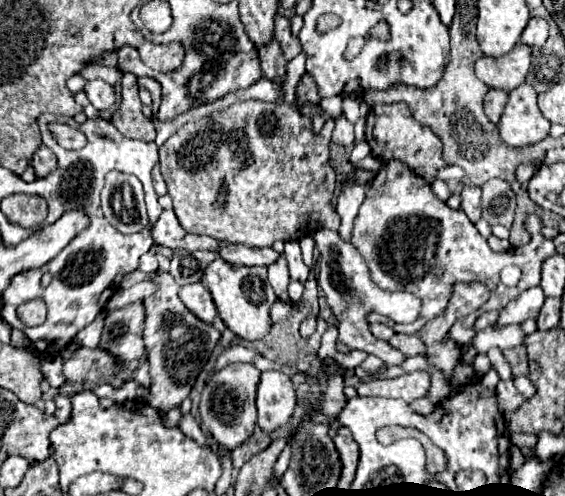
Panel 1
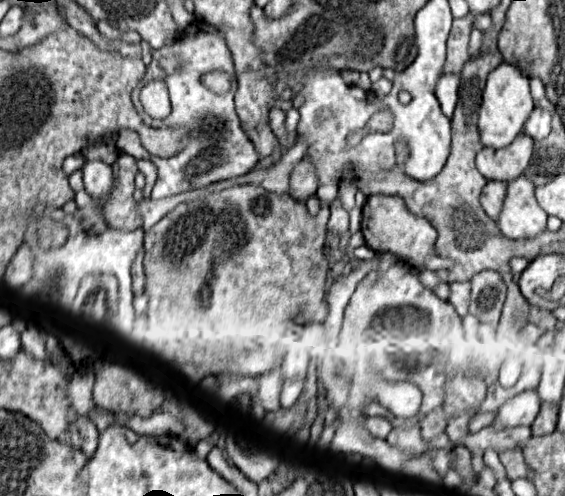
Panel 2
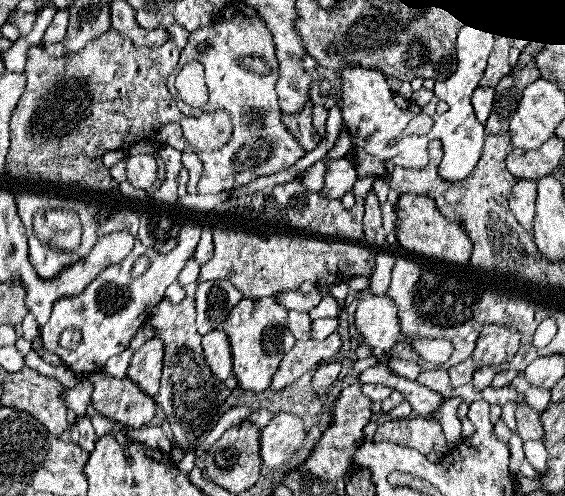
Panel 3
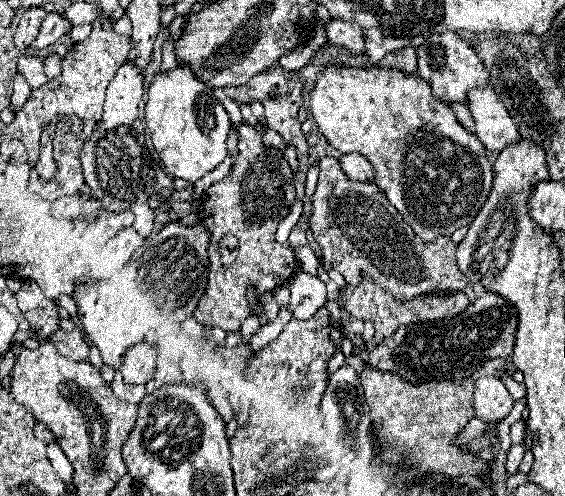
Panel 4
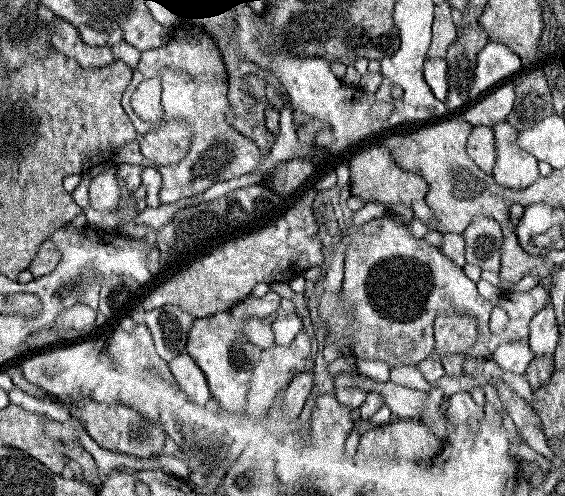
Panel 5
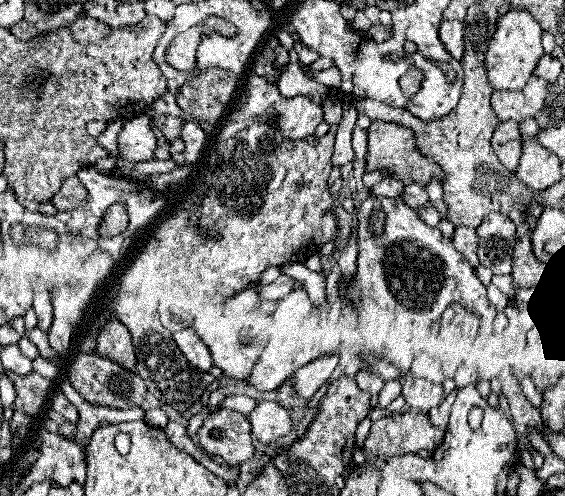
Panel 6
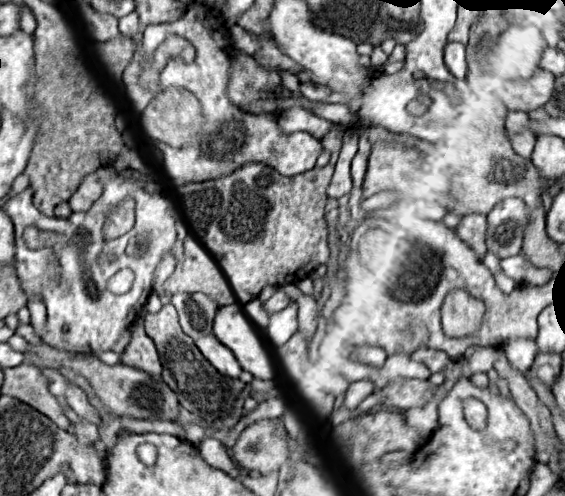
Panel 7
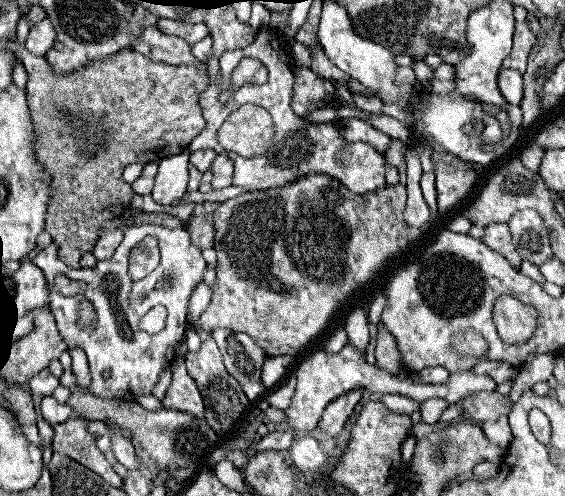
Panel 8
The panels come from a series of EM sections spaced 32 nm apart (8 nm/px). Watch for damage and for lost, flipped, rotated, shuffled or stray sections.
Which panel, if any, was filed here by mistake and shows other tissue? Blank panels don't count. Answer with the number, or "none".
4

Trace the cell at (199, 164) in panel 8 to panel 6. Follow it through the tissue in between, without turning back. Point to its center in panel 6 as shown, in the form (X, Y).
(169, 126)

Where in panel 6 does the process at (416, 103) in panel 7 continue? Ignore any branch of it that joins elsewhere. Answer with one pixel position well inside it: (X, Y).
(411, 84)

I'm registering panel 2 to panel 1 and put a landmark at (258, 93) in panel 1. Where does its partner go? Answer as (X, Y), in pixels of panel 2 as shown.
(253, 180)

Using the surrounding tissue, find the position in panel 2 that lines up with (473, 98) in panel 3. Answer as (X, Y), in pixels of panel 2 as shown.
(435, 87)

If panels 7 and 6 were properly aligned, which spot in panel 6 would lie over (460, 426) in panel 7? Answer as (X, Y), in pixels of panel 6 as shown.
(463, 428)

